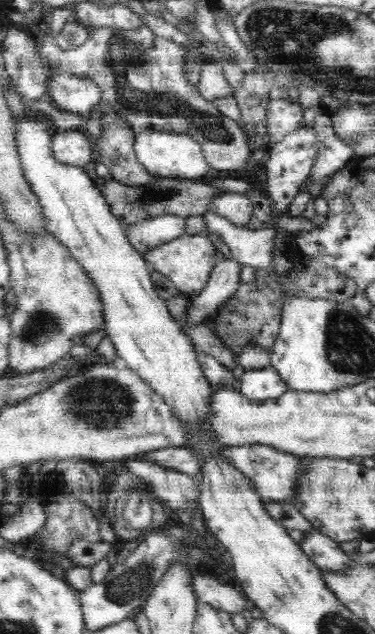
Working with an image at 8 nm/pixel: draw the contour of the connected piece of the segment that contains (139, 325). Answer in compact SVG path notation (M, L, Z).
M29 117L21 119L19 125L16 124L16 147L19 150L23 177L27 178L27 184L31 186L31 190L39 199L40 207L43 209L43 218L47 220L47 229L67 247L75 261L81 264L93 285L99 290L99 297L103 302L106 334L117 350L119 363L129 366L139 374L143 381L162 395L183 423L199 425L201 421L207 419L208 400L211 399L213 385L203 374L201 362L197 358L197 350L190 341L191 337L171 317L166 300L161 299L154 290L149 263L131 245L121 221L112 215L110 206L100 189L100 183L91 179L81 167L75 164L59 163L54 158L53 148L51 148L53 131L57 129L52 127L52 131L49 131L43 125L43 121L31 121Z

